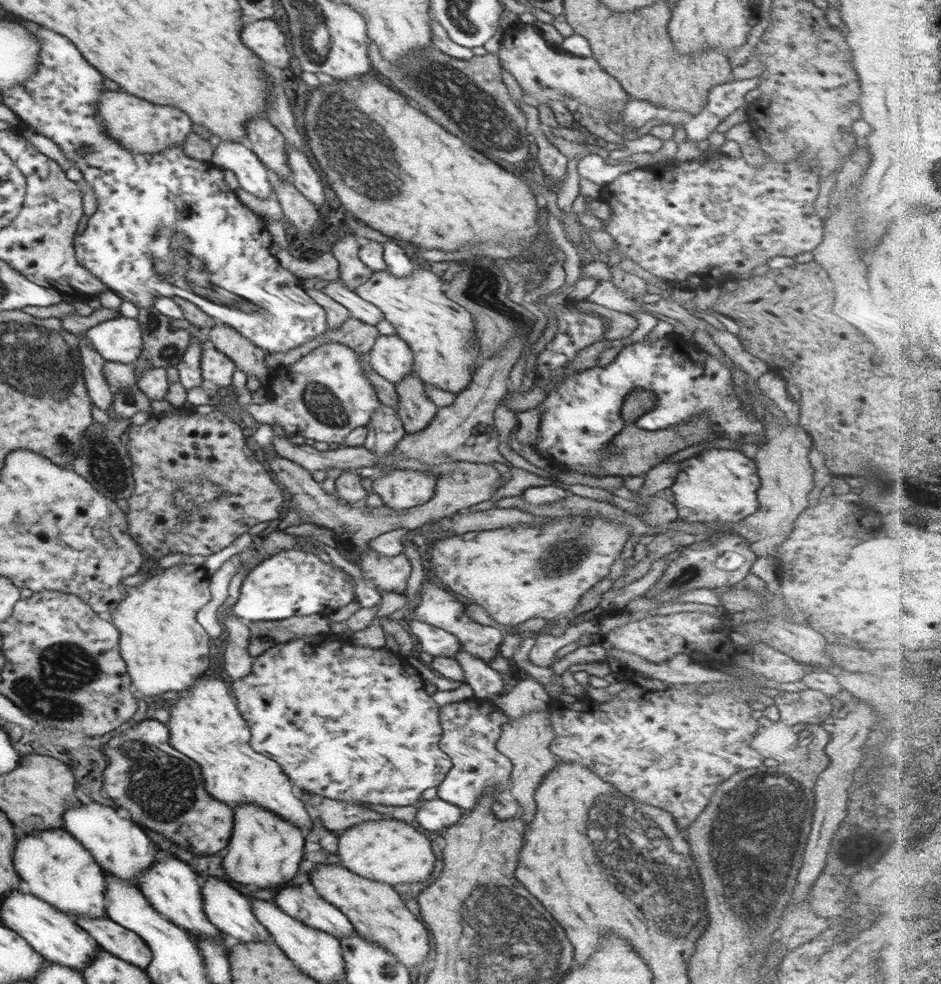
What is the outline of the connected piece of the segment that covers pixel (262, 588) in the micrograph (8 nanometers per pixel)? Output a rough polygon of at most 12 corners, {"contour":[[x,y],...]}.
{"contour":[[280,551],[249,571],[232,610],[245,622],[335,611],[346,574]]}

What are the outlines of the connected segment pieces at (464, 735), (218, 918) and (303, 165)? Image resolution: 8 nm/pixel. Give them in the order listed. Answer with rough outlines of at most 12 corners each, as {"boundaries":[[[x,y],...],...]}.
{"boundaries":[[[489,700],[439,707],[439,747],[453,762],[437,786],[471,811],[507,794],[511,760],[496,748],[509,718]],[[201,877],[207,919],[231,940],[275,943],[246,900]],[[290,146],[295,187],[320,209],[324,186],[311,156]]]}

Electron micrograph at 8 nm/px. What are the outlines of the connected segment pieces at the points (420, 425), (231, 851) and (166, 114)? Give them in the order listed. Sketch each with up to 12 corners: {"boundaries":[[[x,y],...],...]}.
{"boundaries":[[[410,373],[394,385],[405,432],[424,430],[438,409]],[[258,805],[233,808],[223,852],[240,884],[276,888],[305,854],[298,827]],[[103,90],[97,115],[124,150],[183,148],[179,108]]]}

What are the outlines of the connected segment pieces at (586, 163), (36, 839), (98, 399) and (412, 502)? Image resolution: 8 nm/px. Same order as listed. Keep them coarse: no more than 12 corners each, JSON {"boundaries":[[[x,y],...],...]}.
{"boundaries":[[[590,152],[578,161],[578,174],[603,186],[636,168],[607,164]],[[66,829],[19,833],[13,863],[63,913],[107,917],[103,868]],[[88,346],[79,351],[89,398],[107,410],[114,392],[103,373],[106,360]],[[394,469],[372,489],[394,510],[428,503],[440,474]]]}

